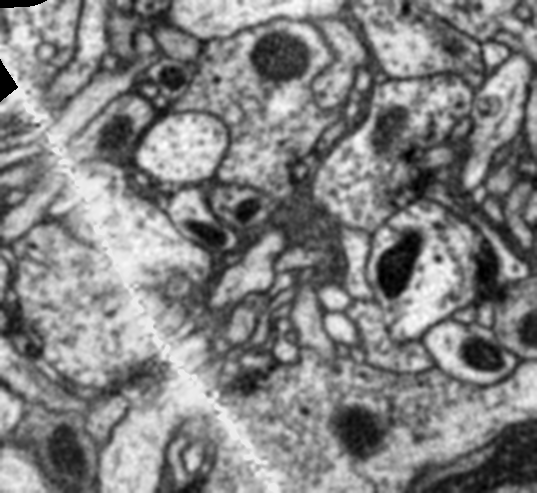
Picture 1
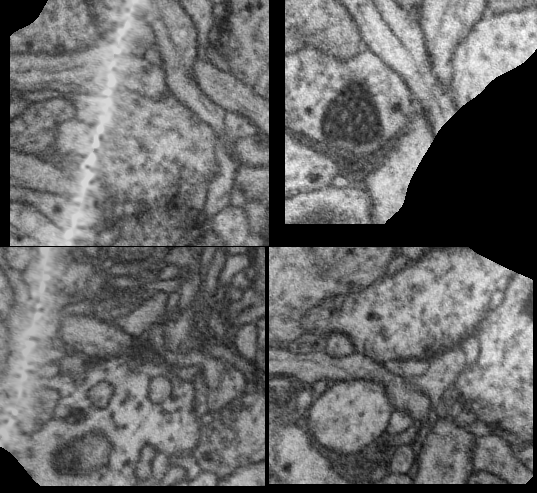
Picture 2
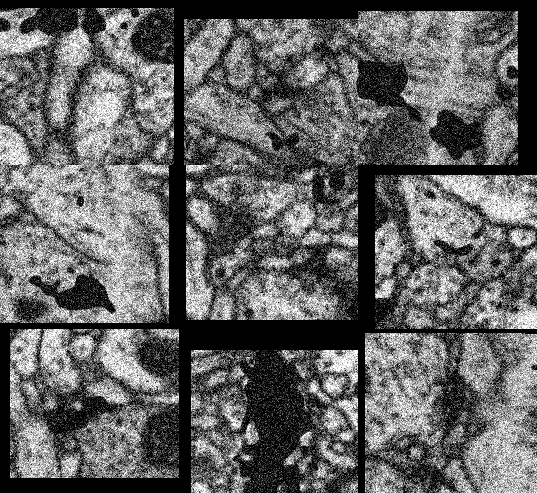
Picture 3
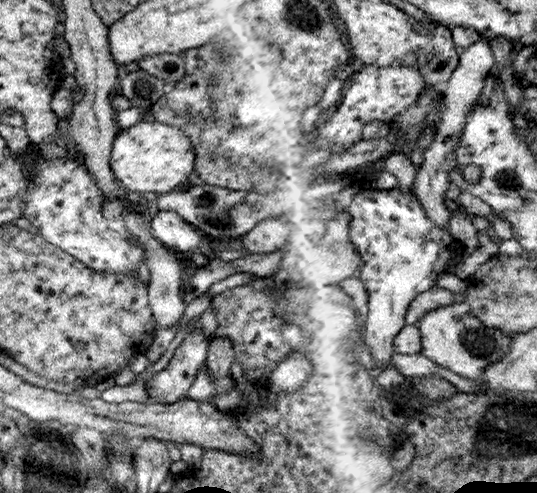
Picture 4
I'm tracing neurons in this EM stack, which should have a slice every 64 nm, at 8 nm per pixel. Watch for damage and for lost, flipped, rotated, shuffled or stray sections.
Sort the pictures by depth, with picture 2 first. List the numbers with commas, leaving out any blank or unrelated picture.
2, 3, 4, 1

